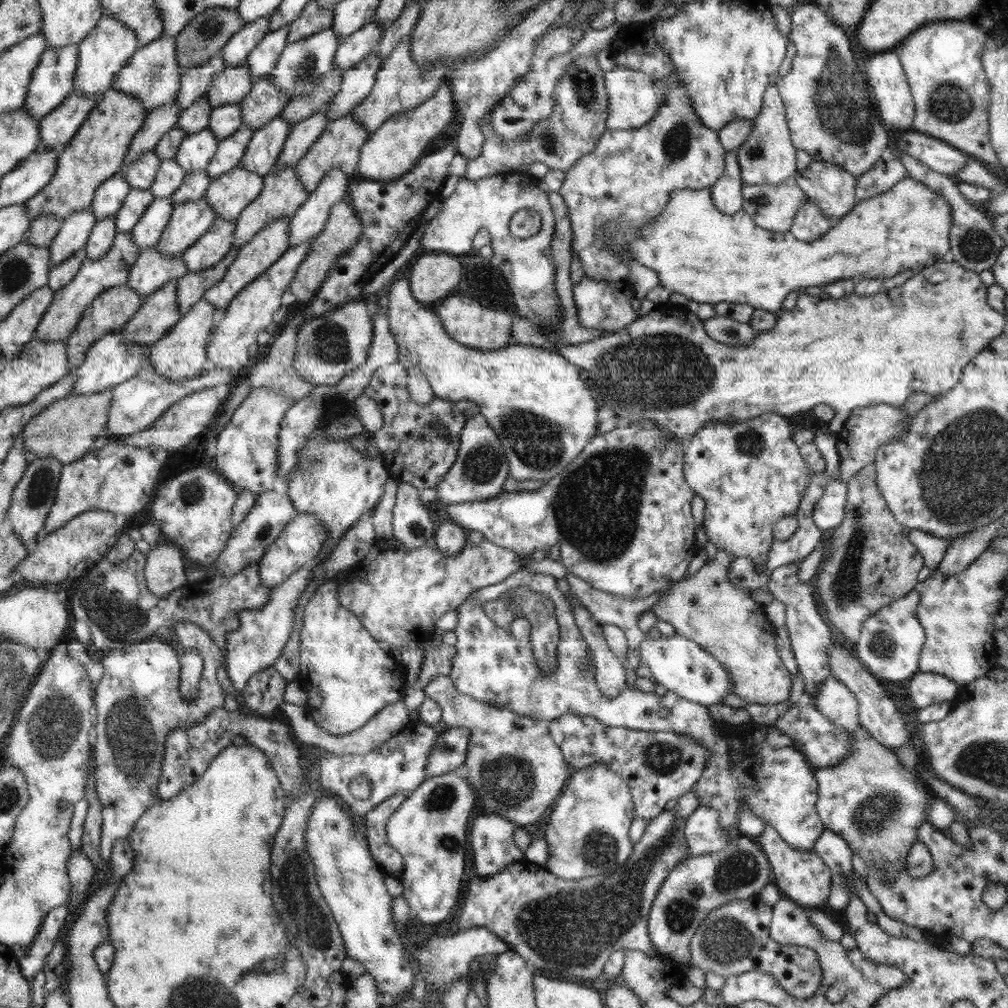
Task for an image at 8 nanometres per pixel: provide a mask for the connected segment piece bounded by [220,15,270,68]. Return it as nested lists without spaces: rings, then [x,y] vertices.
[[[270,15],[260,17],[246,23],[222,48],[221,56],[226,68],[242,65],[249,52],[268,34],[270,30]]]

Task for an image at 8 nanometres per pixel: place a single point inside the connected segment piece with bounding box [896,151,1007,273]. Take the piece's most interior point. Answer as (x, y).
(974, 244)

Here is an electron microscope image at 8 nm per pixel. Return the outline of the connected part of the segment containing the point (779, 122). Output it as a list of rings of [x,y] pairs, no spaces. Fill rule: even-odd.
[[[774,83],[768,85],[764,93],[762,109],[753,120],[752,131],[748,133],[748,137],[740,148],[735,151],[741,169],[741,180],[750,185],[770,183],[777,185],[788,181],[798,172],[797,148],[794,147],[790,138],[784,101]]]

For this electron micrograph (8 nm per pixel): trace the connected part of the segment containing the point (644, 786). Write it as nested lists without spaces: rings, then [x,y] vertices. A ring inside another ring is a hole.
[[[560,716],[546,723],[546,727],[572,771],[604,764],[620,776],[630,790],[635,818],[640,820],[656,818],[665,810],[666,802],[678,800],[690,792],[700,779],[710,755],[690,736],[668,731],[608,727],[588,716]]]

